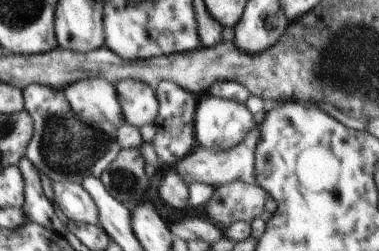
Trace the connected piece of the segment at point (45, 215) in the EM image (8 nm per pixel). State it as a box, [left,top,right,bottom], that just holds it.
[18,156,68,233]

